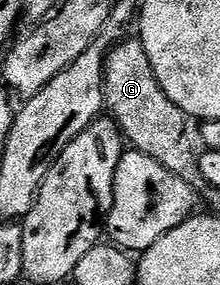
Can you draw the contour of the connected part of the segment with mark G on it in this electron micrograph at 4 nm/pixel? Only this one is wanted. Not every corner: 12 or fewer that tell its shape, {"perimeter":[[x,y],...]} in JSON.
{"perimeter":[[141,40],[106,54],[102,99],[135,150],[202,181],[186,112]]}

